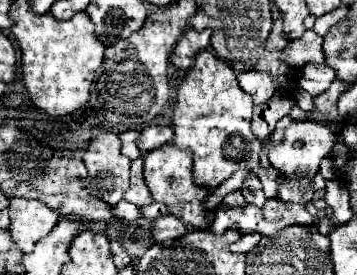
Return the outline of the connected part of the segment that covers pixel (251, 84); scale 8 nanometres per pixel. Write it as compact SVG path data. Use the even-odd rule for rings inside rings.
M257 70L243 72L239 74L239 86L251 94L255 104L265 104L275 94L273 80L267 72L257 72Z

